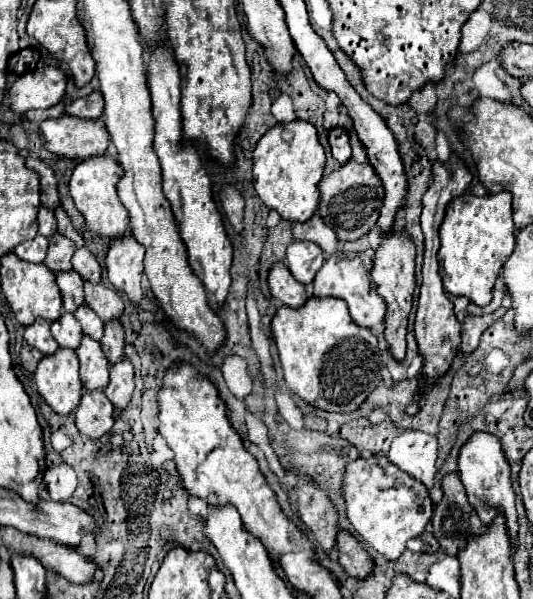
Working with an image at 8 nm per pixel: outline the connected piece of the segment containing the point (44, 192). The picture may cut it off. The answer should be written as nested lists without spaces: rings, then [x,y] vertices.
[[[22,149],[18,155],[22,155],[26,159],[26,167],[30,167],[32,171],[38,173],[40,177],[40,197],[42,197],[42,205],[54,209],[56,205],[60,205],[60,197],[58,197],[58,189],[56,189],[56,177],[54,171],[42,163],[36,157],[30,157],[30,153],[26,149]]]

